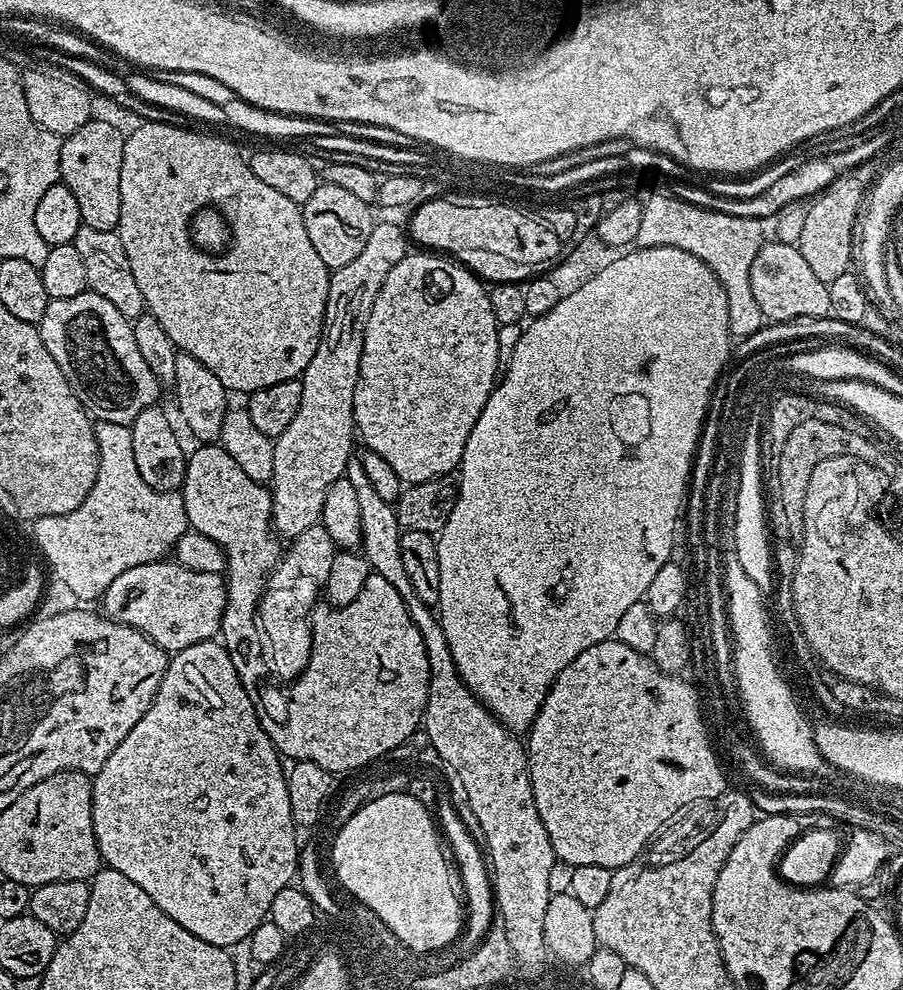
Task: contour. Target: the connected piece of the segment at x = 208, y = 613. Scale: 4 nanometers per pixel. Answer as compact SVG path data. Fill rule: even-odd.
M165 558L142 566L130 566L102 597L103 615L138 630L164 652L175 654L198 642L213 639L220 632L228 585L219 572L195 572Z

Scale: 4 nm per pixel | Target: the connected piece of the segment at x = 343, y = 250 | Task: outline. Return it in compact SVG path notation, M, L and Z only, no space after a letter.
M319 184L310 194L310 198L302 205L306 234L310 234L310 242L314 242L314 250L318 250L318 258L330 270L346 266L346 262L354 262L362 250L366 250L366 241L372 233L374 217L373 209L362 198L354 198L350 190L342 190L342 186Z

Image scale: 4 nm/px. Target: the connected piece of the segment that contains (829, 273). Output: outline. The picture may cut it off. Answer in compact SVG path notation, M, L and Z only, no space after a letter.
M852 171L845 176L837 178L829 188L825 188L808 204L806 214L806 227L802 230L802 238L799 242L802 258L814 270L814 275L824 284L831 284L834 278L838 278L843 272L849 271L853 267L854 242L852 246L852 236L857 235L858 221L862 216L862 205L866 200L866 193L871 189L878 172L868 172L872 180L860 180Z

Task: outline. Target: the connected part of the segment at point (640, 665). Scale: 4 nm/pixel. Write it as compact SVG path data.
M609 638L582 650L570 666L566 666L546 694L532 727L526 733L528 753L528 776L532 779L532 797L538 806L538 814L546 826L546 834L556 851L557 861L572 868L578 866L606 866L613 870L633 863L653 843L654 837L668 821L688 804L699 800L713 800L726 790L724 772L716 761L716 752L708 741L710 728L705 723L702 700L690 685L679 675L665 675L662 669L645 653L626 646L621 640Z

